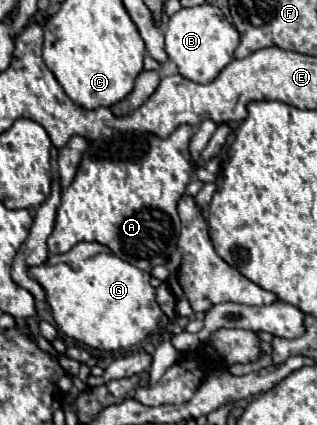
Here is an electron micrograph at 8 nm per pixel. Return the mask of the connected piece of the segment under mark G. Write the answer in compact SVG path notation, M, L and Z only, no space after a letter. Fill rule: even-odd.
M96 241L76 243L68 253L50 255L46 263L38 267L30 267L28 273L44 287L56 325L68 337L74 337L80 343L86 343L102 351L118 351L140 343L154 331L160 331L158 321L162 317L162 309L156 303L156 289L150 285L150 273L122 261L106 245L100 245Z

